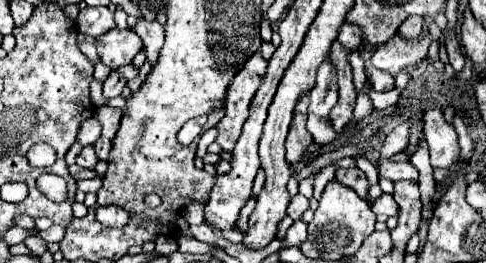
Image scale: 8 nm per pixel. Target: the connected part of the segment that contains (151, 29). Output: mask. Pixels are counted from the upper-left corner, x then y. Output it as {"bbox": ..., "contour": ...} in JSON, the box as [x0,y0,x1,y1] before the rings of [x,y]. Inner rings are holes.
{"bbox":[133,17,163,63],"contour":[[[139,17],[133,29],[143,39],[147,59],[151,63],[155,63],[157,57],[159,57],[159,49],[163,45],[163,25],[159,25],[157,21],[147,21],[147,19]]]}

